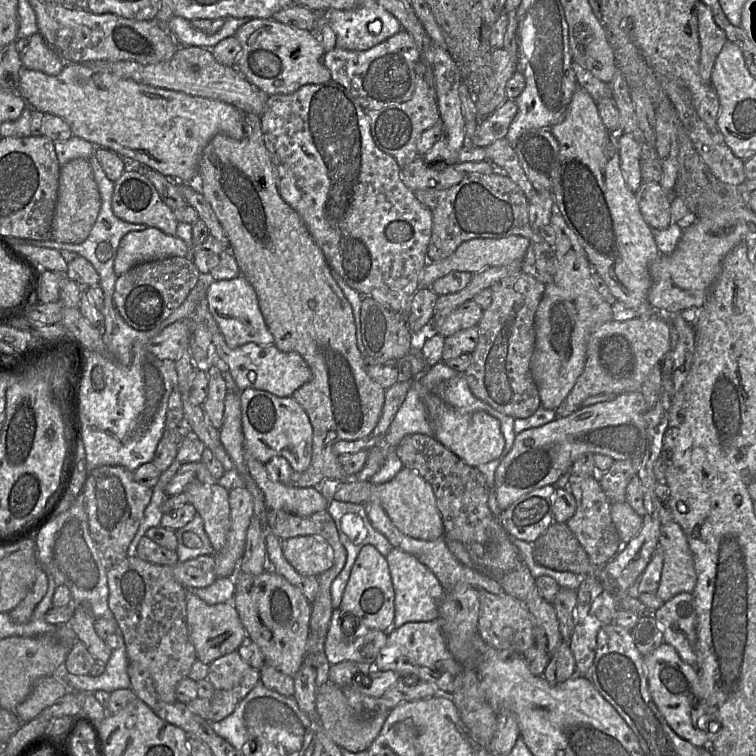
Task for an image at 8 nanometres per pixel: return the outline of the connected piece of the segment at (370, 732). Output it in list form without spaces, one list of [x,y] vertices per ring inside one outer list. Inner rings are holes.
[[[330,681],[325,682],[316,690],[315,710],[327,736],[340,749],[352,753],[367,751],[372,742],[378,737],[388,717],[388,712],[380,713],[370,719],[360,719],[355,716],[349,706],[342,689]]]

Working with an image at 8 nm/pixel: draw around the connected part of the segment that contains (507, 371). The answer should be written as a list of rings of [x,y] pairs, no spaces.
[[[521,271],[500,279],[490,289],[492,302],[483,310],[478,324],[478,343],[463,375],[475,397],[502,414],[515,419],[527,418],[541,406],[530,359],[535,348],[535,314],[545,284]]]

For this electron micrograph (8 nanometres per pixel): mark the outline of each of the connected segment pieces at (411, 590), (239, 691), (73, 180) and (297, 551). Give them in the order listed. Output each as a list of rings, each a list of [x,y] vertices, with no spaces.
[[[392,548],[386,556],[395,593],[395,617],[392,628],[410,622],[437,620],[445,591],[434,573],[414,556]]]
[[[234,651],[209,664],[207,679],[215,690],[229,691],[240,701],[260,680],[260,670],[249,666]]]
[[[75,158],[60,167],[57,201],[52,219],[51,239],[80,244],[88,237],[101,207],[101,196],[89,159]]]
[[[296,536],[282,541],[285,559],[301,575],[319,576],[334,563],[332,547],[321,536]]]

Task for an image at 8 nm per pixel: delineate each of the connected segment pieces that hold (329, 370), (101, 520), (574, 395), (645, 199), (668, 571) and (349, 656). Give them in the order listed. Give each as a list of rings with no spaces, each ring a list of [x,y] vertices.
[[[245,113],[244,118],[244,137],[242,139],[234,139],[226,134],[216,134],[206,145],[201,154],[198,164],[198,188],[203,194],[206,201],[211,205],[217,219],[219,220],[223,230],[225,231],[229,241],[230,250],[233,253],[240,269],[240,275],[244,276],[256,291],[259,307],[264,320],[274,336],[274,345],[283,352],[295,352],[299,354],[306,362],[312,372],[312,378],[305,385],[297,389],[293,398],[303,407],[309,416],[313,427],[313,452],[310,467],[304,472],[294,472],[287,483],[291,487],[318,487],[327,479],[338,479],[341,481],[354,478],[349,476],[338,461],[338,456],[334,452],[334,445],[342,440],[354,441],[369,437],[372,435],[377,426],[383,406],[385,403],[386,389],[379,383],[374,381],[367,373],[365,366],[365,358],[357,346],[357,327],[353,315],[351,304],[345,297],[343,291],[338,286],[331,275],[331,267],[327,263],[321,249],[311,236],[305,222],[301,216],[295,211],[280,195],[277,187],[277,174],[274,165],[271,162],[270,155],[266,149],[263,132],[261,128],[260,116],[252,113]]]
[[[99,466],[91,470],[82,488],[89,531],[107,569],[128,557],[127,551],[152,497],[152,488],[137,483],[133,472],[122,466]]]
[[[657,315],[626,321],[608,321],[588,337],[586,360],[571,392],[555,409],[556,417],[566,417],[582,407],[589,397],[599,394],[620,395],[641,389],[652,368],[671,351],[671,321]]]
[[[643,181],[636,197],[643,218],[651,229],[664,229],[671,223],[671,195],[660,183]]]
[[[675,521],[661,526],[658,549],[663,553],[658,598],[666,602],[683,592],[692,594],[697,581],[693,555],[686,535]]]
[[[339,608],[333,609],[325,637],[325,654],[331,665],[352,661],[374,665],[380,650],[386,645],[387,632],[368,630],[356,639],[348,639],[341,627]]]

